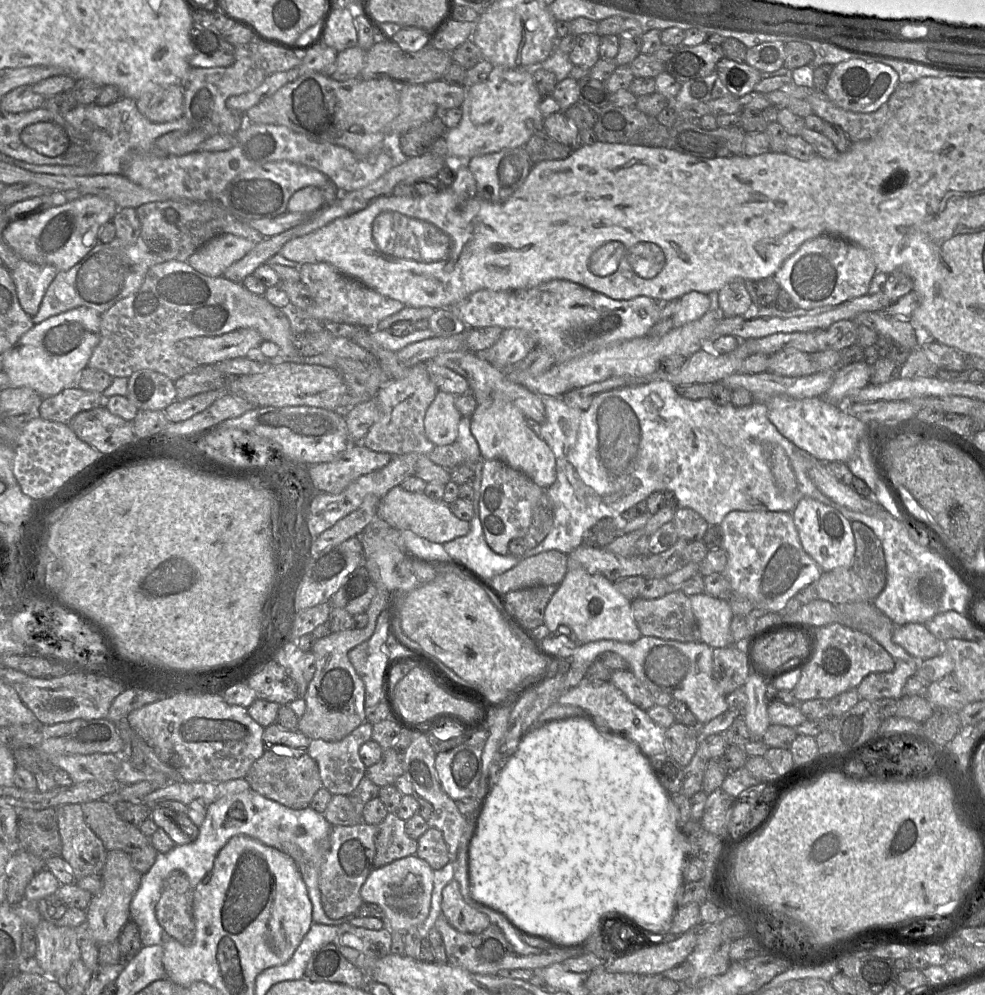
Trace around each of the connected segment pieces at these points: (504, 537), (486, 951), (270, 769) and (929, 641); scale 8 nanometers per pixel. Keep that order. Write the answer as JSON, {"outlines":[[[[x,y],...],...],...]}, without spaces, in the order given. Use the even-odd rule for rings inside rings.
{"outlines":[[[[497,459],[481,460],[479,519],[489,547],[497,554],[509,555],[508,544],[514,538],[525,537],[532,512],[544,489],[522,472]]],[[[441,915],[434,926],[442,936],[447,962],[474,974],[496,975],[506,969],[545,968],[552,964],[561,964],[564,960],[576,955],[575,950],[563,949],[549,949],[540,954],[521,954],[507,941],[501,929],[492,923],[480,933],[462,933],[453,928]]],[[[266,749],[252,764],[244,779],[258,794],[295,810],[310,806],[314,794],[323,786],[318,765],[308,753],[294,757]]],[[[922,623],[894,626],[892,639],[919,661],[944,653],[945,641],[936,638]]]]}

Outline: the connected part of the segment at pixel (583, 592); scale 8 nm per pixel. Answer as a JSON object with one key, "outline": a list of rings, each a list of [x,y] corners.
{"outline":[[[582,566],[566,572],[546,606],[544,625],[551,633],[560,626],[569,627],[579,644],[603,639],[633,643],[642,637],[633,617],[632,602],[617,590],[612,581],[602,575],[590,574]]]}

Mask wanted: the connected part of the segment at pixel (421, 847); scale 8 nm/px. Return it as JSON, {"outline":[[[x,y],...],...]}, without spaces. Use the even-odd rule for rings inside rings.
{"outline":[[[430,827],[417,839],[416,855],[425,860],[433,870],[443,868],[449,861],[448,846],[442,832]]]}

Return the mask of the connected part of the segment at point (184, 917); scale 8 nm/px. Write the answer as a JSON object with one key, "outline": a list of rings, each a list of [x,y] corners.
{"outline":[[[172,871],[163,883],[156,917],[163,930],[184,945],[194,941],[194,890],[184,872]]]}

